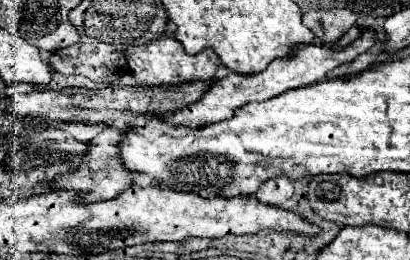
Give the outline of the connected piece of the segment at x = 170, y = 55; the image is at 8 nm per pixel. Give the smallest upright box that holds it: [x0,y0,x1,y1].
[124,36,220,86]

